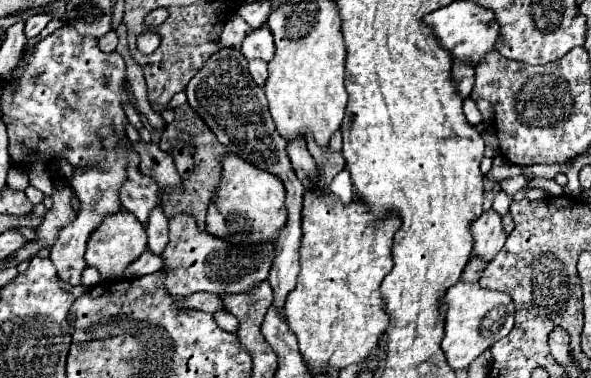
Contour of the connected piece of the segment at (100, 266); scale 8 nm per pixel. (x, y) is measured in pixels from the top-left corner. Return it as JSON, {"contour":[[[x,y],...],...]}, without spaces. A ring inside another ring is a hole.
{"contour":[[[120,211],[114,215],[106,215],[106,219],[102,219],[98,229],[90,235],[90,241],[86,245],[86,263],[90,267],[96,267],[102,279],[120,279],[126,265],[140,257],[144,251],[146,251],[144,225],[132,213]]]}

